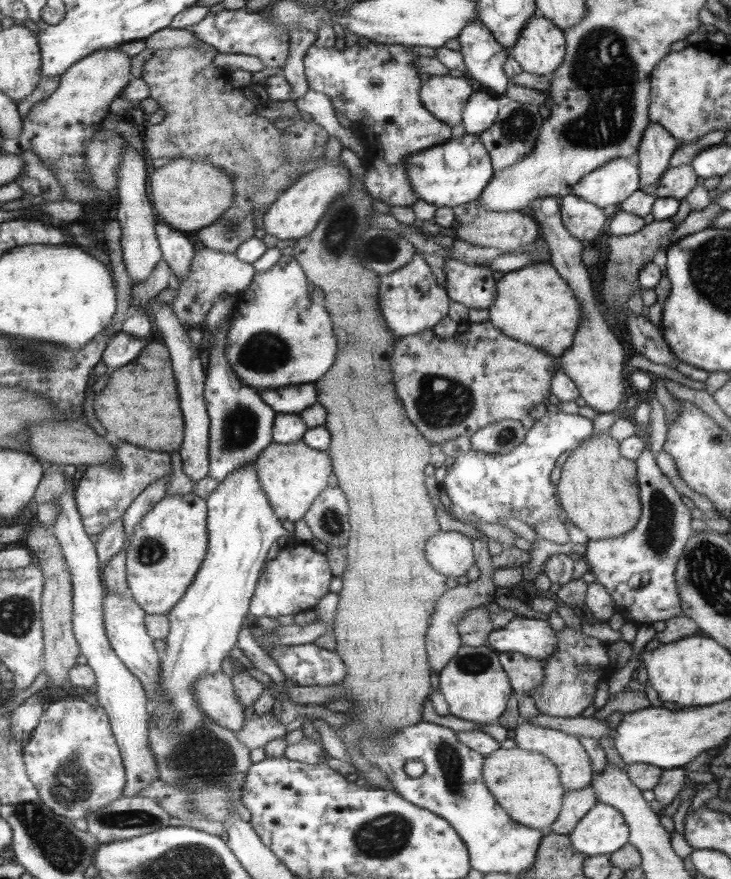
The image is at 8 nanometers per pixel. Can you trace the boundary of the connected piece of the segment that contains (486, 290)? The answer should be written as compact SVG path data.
M448 259L444 265L445 289L454 302L464 304L470 310L490 309L497 297L497 280L493 277L493 270L480 265L472 265L459 260Z

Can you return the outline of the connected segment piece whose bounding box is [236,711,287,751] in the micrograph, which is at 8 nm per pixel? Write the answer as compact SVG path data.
M272 711L263 716L255 714L242 730L236 731L239 741L244 742L243 745L250 751L263 747L268 742L284 737L286 734L286 726L276 721Z

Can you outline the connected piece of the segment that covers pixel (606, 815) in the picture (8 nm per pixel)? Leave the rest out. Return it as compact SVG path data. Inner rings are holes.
M599 803L568 835L573 847L587 856L612 854L628 845L628 824L616 807Z

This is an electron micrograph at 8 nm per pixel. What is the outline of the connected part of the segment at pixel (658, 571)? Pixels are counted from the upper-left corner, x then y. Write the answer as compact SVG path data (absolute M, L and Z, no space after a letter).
M648 423L648 429L640 433L648 442L647 448L636 460L639 471L639 494L642 496L643 503L642 516L639 517L638 524L630 532L616 538L589 540L586 543L586 552L583 554L584 560L587 560L589 572L594 574L596 581L602 584L612 596L618 613L636 626L652 626L654 622L666 621L682 615L675 572L678 559L682 556L682 551L692 536L690 508L682 504L680 494L674 490L674 485L670 484L670 479L656 466L656 454L649 449L650 433L651 424Z

